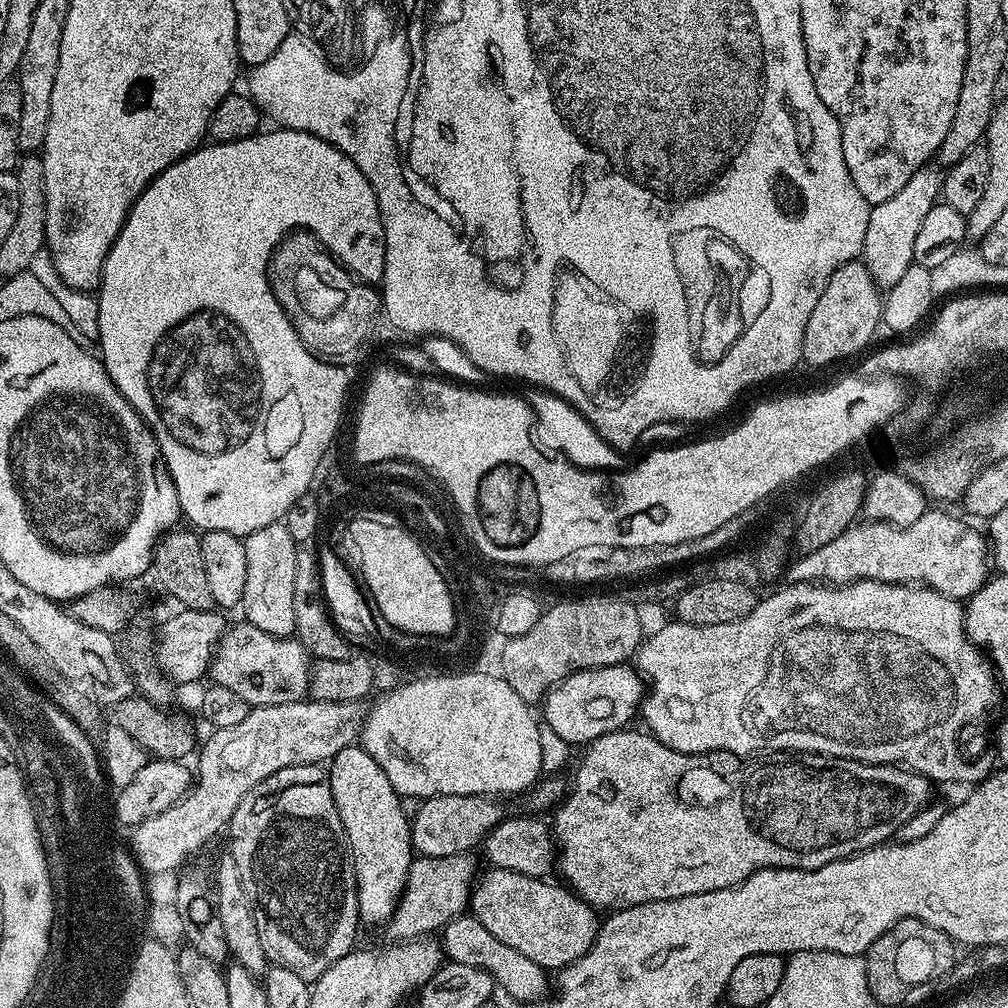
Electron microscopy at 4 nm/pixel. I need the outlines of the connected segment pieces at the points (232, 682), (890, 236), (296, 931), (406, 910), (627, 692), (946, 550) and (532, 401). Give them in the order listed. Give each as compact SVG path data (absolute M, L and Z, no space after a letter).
M241 622L227 629L212 655L212 684L234 690L250 706L274 706L302 700L308 696L312 664L308 652L295 638L271 636L258 626Z
M925 166L920 168L894 194L894 198L886 198L886 202L871 205L872 213L870 222L866 222L866 242L862 253L862 262L870 270L870 274L876 279L876 286L881 290L887 290L910 270L914 263L914 238L918 238L918 229L926 214L930 214L932 207L941 199L944 190L944 172L939 167Z
M299 764L286 770L278 770L270 778L263 780L254 794L245 796L232 815L232 821L226 829L226 836L232 839L230 855L238 866L238 874L242 877L242 890L246 890L246 898L250 902L250 910L254 914L254 926L258 926L258 938L262 942L262 950L266 954L269 965L292 970L298 978L314 982L328 969L331 964L338 962L347 952L353 951L356 944L356 927L361 927L358 898L356 897L356 875L352 869L352 858L343 833L342 818L338 814L338 806L334 802L334 794L330 790L327 771L319 764Z
M417 855L413 859L408 871L408 881L404 892L396 904L396 911L392 913L391 920L386 925L386 931L392 935L391 939L396 942L418 940L432 934L432 931L443 929L444 925L455 916L465 915L469 911L472 898L474 881L477 879L476 864L471 855L447 856L446 858L430 858L429 856Z
M631 663L611 664L601 668L583 668L581 672L570 674L558 682L542 701L544 707L543 723L554 730L559 738L564 738L571 746L587 746L600 736L627 729L632 719L637 719L646 695L646 681Z
M926 510L918 522L905 528L882 520L856 522L826 546L803 553L801 560L793 564L791 561L786 576L788 572L787 579L792 582L827 582L832 586L853 584L856 580L915 584L964 602L990 578L989 541L981 529L979 532L971 528L964 520L948 512Z
M534 388L529 392L531 393L527 393L526 399L532 408L533 415L537 418L535 436L541 445L549 451L567 457L572 464L589 470L619 471L625 467L625 457L597 434L583 413L566 403L560 396L545 389Z

